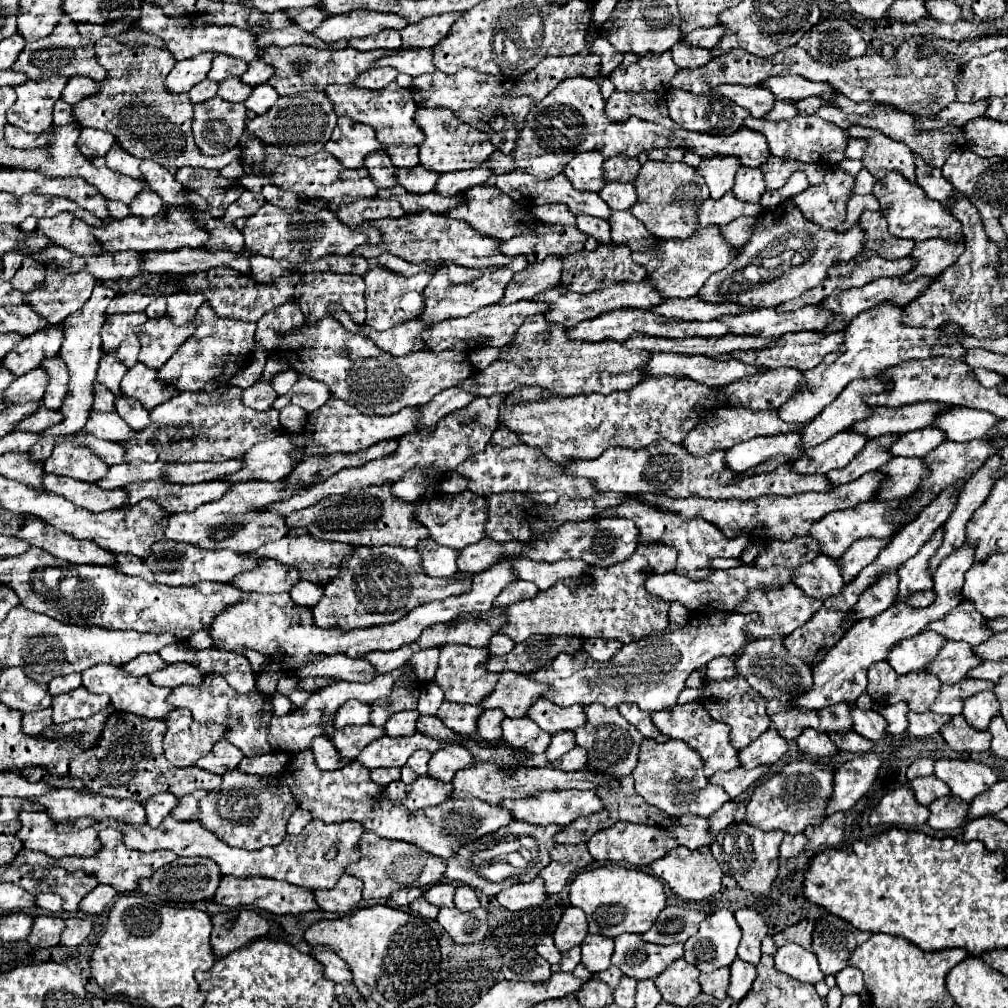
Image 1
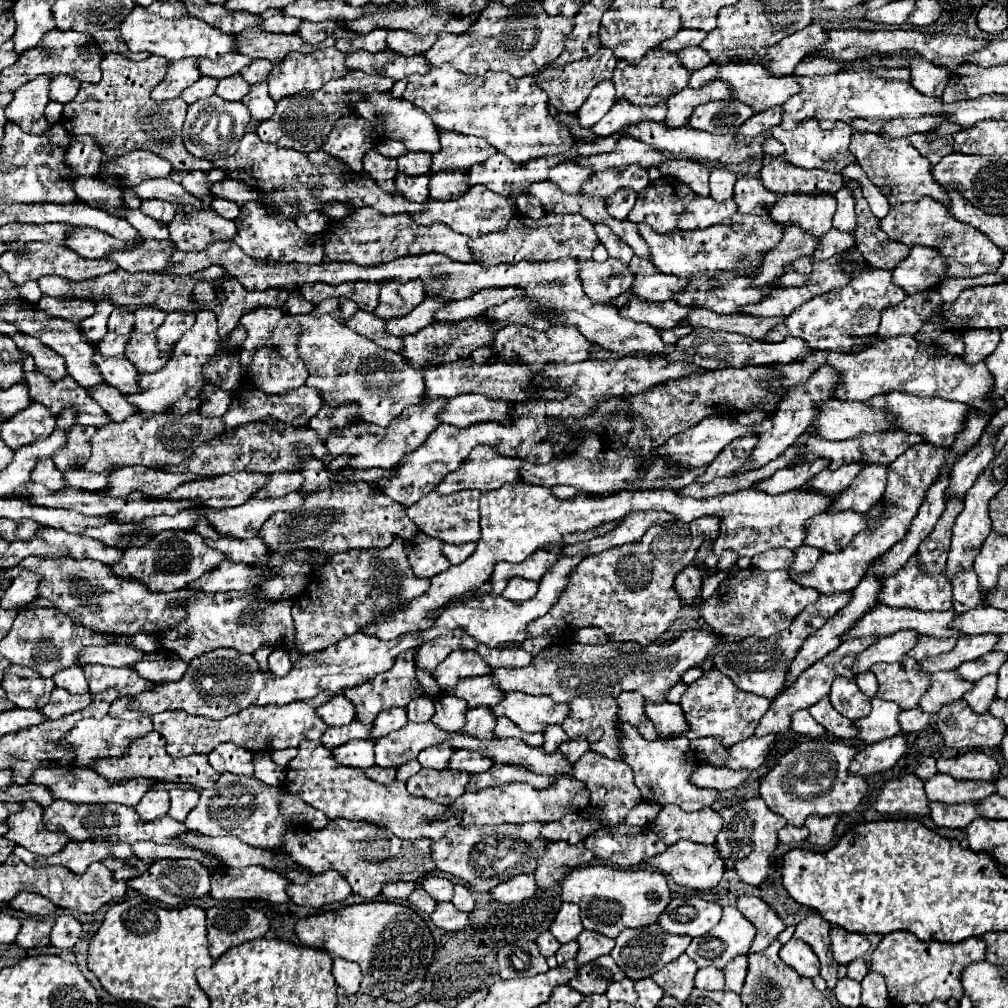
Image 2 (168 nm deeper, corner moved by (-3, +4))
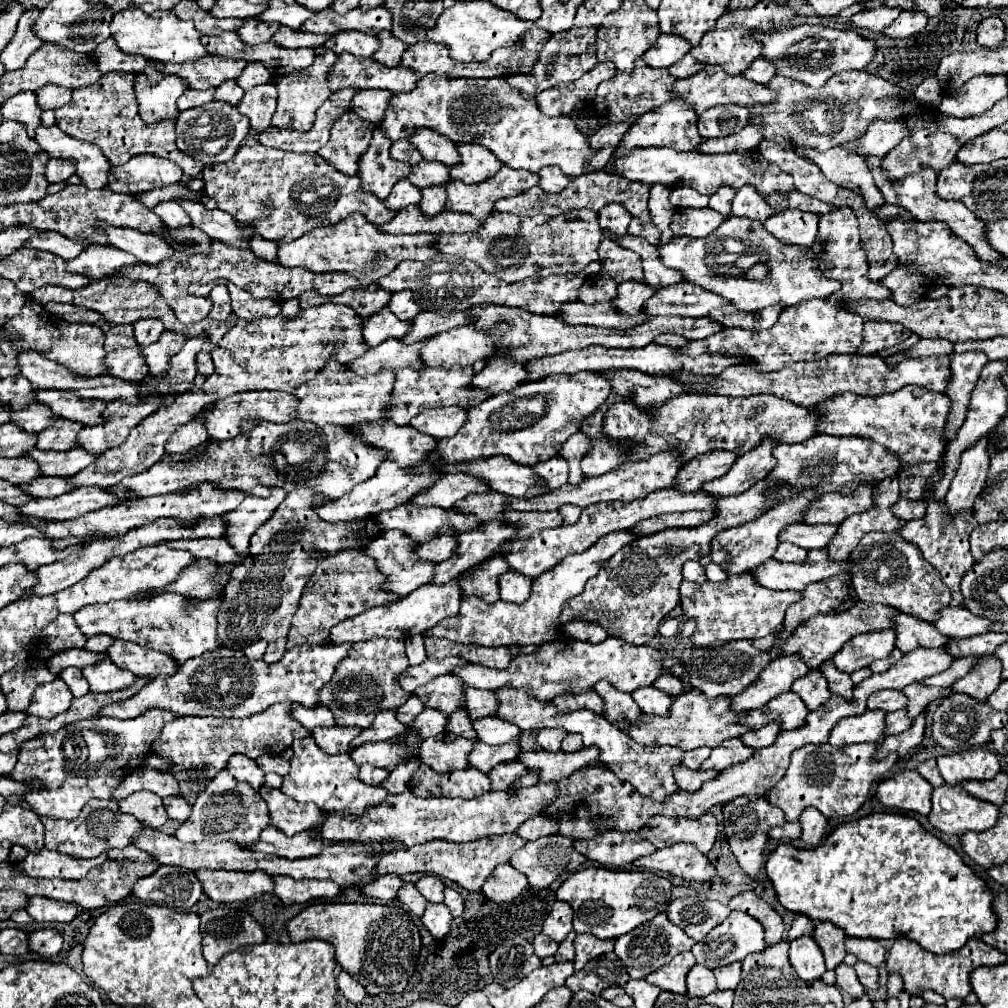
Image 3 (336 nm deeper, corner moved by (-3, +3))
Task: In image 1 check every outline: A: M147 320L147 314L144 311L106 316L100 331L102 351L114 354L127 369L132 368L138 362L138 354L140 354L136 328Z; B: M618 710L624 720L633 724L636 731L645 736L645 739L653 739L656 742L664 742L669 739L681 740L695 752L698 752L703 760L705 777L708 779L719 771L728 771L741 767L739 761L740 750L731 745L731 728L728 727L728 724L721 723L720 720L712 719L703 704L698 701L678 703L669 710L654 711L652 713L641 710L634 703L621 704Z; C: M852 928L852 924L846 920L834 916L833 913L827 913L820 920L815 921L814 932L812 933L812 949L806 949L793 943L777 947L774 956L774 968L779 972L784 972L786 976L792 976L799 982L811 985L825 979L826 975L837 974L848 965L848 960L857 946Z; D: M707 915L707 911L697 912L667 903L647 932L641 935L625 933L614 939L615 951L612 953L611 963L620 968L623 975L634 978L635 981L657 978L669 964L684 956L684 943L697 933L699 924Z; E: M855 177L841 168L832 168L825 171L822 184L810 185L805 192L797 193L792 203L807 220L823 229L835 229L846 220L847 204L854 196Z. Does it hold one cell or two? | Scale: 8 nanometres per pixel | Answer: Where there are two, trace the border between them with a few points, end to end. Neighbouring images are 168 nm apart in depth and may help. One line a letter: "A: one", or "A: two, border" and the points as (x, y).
A: one
B: two, border (651, 713), (651, 722), (670, 738)
C: two, border (812, 950), (821, 971), (825, 975)
D: two, border (640, 935), (643, 940), (651, 943), (665, 945), (678, 942), (683, 943)
E: one

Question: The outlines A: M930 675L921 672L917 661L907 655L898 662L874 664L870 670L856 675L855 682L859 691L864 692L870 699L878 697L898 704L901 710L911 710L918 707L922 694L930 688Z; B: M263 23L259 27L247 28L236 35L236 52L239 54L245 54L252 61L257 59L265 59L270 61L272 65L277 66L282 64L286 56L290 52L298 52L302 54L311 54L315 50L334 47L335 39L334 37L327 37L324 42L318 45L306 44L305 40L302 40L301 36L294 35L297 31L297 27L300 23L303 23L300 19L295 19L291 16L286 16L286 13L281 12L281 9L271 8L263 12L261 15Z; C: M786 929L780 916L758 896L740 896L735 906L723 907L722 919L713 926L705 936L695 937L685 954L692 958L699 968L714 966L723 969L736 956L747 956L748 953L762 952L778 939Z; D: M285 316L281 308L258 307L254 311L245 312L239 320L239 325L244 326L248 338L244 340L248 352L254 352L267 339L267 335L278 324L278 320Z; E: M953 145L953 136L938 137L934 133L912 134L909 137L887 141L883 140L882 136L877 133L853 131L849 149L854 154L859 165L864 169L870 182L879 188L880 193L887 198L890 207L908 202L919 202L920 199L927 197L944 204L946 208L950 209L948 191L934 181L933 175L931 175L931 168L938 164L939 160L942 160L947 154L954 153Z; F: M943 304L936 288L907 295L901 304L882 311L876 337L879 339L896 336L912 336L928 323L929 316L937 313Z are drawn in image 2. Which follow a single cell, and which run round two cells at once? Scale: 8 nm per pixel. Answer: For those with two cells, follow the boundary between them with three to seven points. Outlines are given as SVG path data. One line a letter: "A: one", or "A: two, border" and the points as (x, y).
A: two, border (869, 670), (876, 678), (876, 696)
B: two, border (260, 26), (263, 31), (293, 33)
C: two, border (735, 906), (755, 927), (756, 932), (750, 944), (749, 952)
D: one
E: two, border (908, 137), (909, 143), (932, 166)
F: one

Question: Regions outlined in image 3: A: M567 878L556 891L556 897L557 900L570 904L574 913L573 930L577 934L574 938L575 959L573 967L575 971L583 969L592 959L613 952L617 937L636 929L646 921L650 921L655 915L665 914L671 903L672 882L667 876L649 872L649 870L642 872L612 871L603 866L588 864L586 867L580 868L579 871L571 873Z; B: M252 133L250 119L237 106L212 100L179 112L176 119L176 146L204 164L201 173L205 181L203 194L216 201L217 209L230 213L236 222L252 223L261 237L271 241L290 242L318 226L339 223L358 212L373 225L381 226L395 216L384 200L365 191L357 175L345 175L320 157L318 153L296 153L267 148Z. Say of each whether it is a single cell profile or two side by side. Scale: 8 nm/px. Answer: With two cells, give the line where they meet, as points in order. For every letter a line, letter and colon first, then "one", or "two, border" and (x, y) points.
A: two, border (577, 934), (579, 932), (586, 932), (600, 938), (612, 938), (614, 940)
B: two, border (250, 136), (228, 160), (204, 165)

